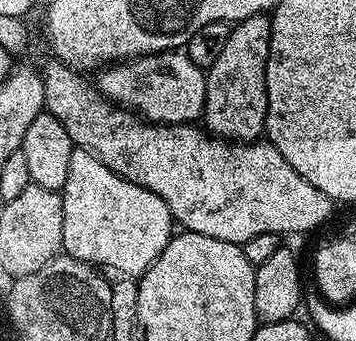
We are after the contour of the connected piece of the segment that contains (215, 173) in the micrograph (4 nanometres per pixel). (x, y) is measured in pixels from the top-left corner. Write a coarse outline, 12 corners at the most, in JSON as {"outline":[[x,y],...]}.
{"outline":[[62,63],[43,103],[189,233],[307,233],[333,202],[266,140],[160,125]]}

